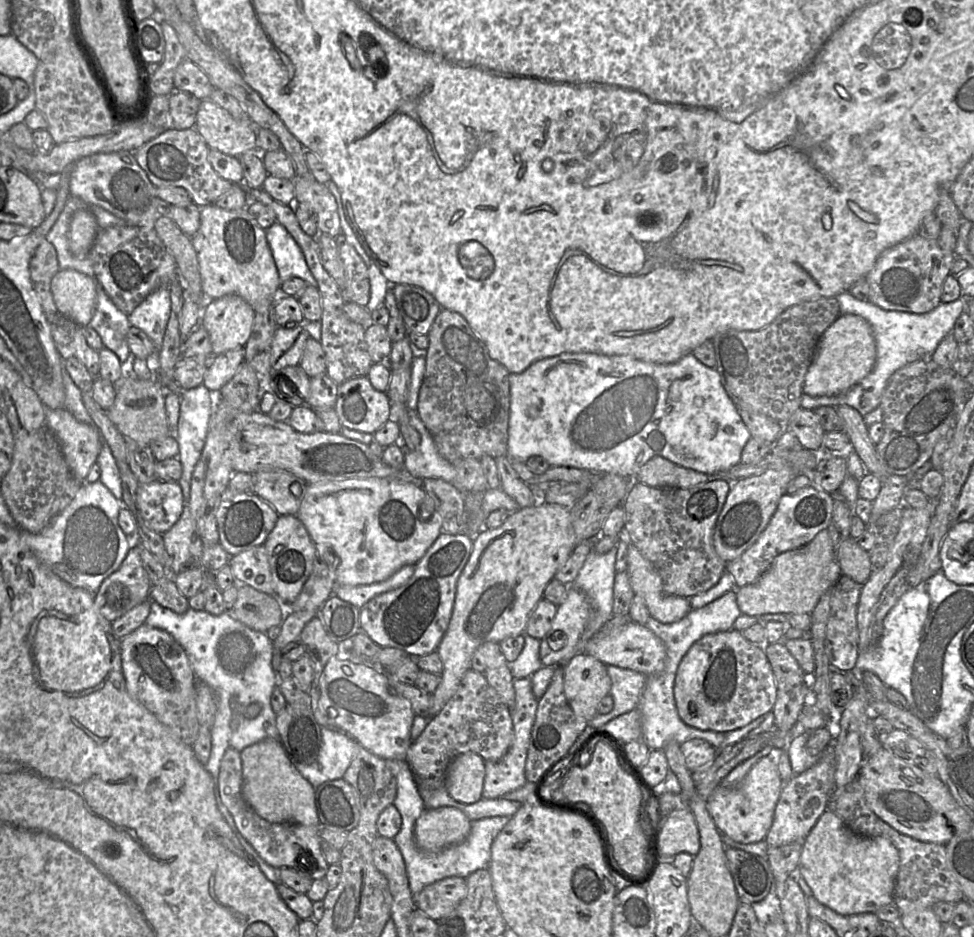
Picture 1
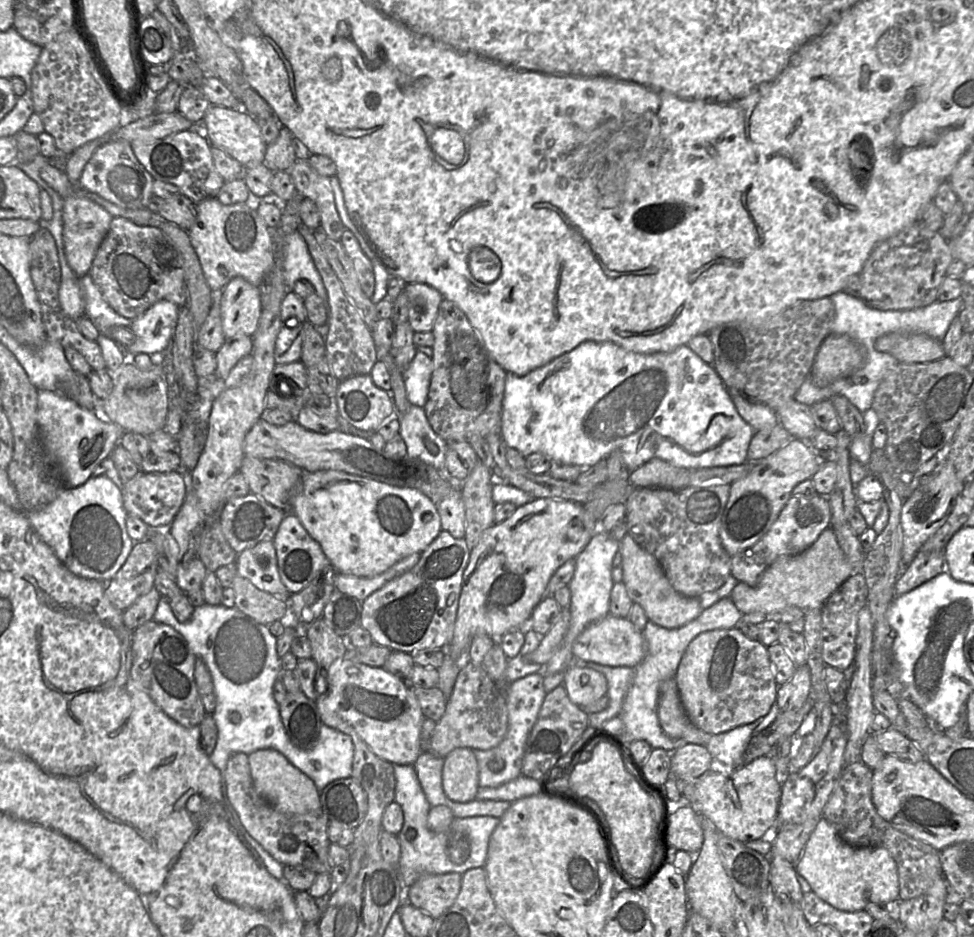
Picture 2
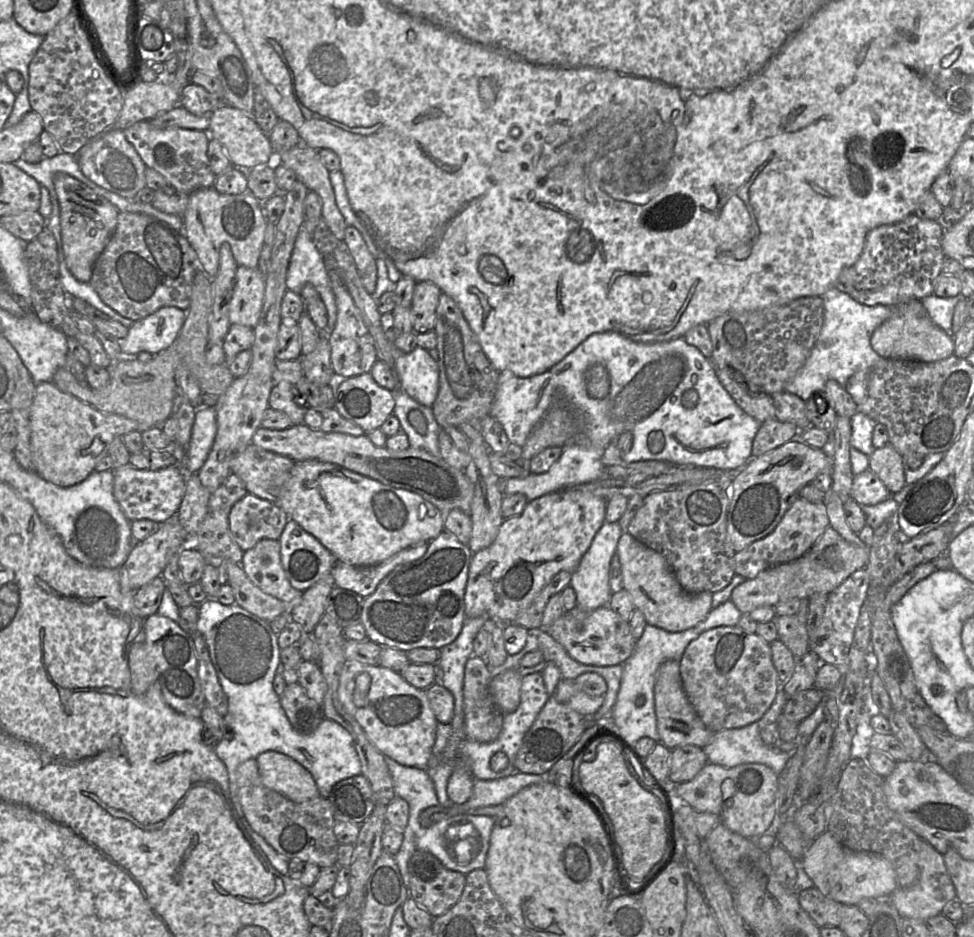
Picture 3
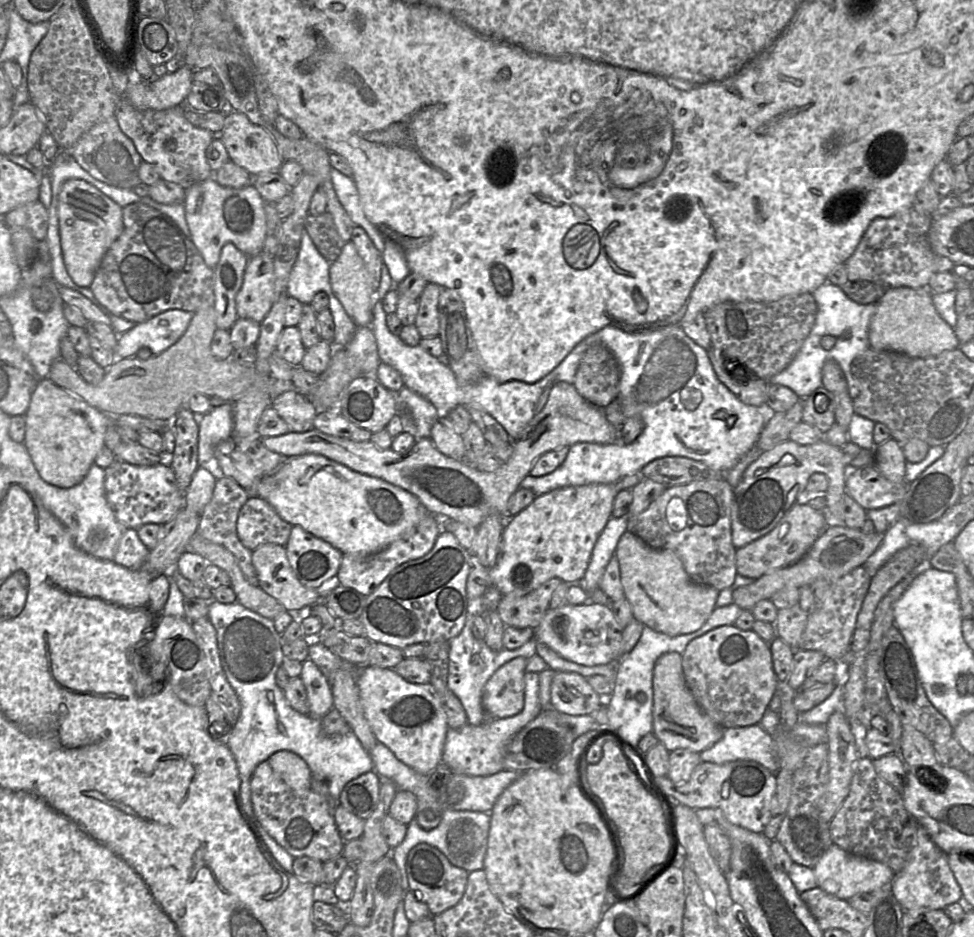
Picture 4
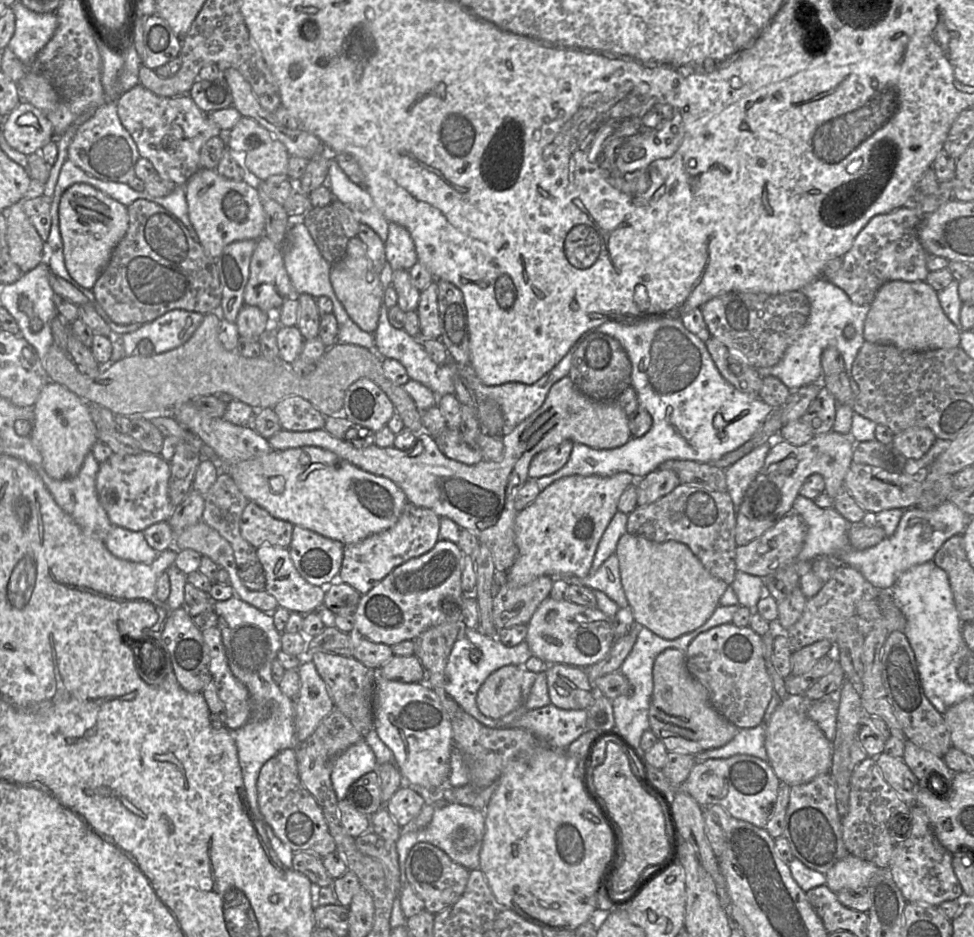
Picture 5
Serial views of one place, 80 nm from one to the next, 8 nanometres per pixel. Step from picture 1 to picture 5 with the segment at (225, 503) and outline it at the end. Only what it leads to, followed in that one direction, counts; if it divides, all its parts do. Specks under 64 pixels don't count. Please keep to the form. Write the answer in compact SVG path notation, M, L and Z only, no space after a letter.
M249 501L240 520L241 536L253 547L273 545L288 548L293 524L271 516L265 509Z

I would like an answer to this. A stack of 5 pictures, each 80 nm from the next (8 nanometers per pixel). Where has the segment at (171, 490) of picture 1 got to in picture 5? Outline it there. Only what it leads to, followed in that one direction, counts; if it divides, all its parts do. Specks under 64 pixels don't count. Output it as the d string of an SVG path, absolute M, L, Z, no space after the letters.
M113 453L99 464L96 490L100 504L113 526L144 531L152 524L169 520L176 506L171 503L168 492L170 464L160 454Z

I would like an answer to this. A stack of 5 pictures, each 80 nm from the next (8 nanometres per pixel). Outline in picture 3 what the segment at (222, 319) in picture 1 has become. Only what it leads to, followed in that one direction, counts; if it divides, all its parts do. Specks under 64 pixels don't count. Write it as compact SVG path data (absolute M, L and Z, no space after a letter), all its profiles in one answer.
M238 266L229 306L229 321L253 328L258 324L265 296L265 277L261 270Z

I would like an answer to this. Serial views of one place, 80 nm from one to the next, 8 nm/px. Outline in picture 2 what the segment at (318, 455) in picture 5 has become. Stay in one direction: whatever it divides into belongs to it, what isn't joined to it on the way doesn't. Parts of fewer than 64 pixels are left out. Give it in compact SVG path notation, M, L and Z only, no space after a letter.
M336 470L303 472L303 478L300 482L300 492L298 492L293 498L289 512L294 514L299 519L300 523L309 533L309 535L320 545L328 562L336 569L337 572L357 577L374 577L383 573L406 556L413 553L422 553L442 530L440 524L440 515L435 504L421 491L409 487L392 486L383 482L372 480L370 478Z

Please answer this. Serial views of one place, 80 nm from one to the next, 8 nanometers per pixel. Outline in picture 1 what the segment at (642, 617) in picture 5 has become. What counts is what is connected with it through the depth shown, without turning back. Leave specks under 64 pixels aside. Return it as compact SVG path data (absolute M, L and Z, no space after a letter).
M629 543L627 548L627 573L634 594L643 598L650 616L659 622L664 624L677 622L692 610L689 598L667 594L663 590L663 583L659 573L632 543Z

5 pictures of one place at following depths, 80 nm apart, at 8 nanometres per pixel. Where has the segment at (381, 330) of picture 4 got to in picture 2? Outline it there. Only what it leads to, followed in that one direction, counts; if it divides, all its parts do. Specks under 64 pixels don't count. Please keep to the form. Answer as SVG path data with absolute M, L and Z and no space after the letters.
M416 351L414 359L402 373L407 399L413 406L424 407L433 371L432 358Z

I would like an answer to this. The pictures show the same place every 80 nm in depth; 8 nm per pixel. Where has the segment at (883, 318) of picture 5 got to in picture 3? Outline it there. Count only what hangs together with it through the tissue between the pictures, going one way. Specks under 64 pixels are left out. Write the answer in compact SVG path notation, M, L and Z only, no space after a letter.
M912 299L896 306L892 317L878 326L870 339L873 350L884 358L935 362L954 354L954 338L929 317L922 301Z

